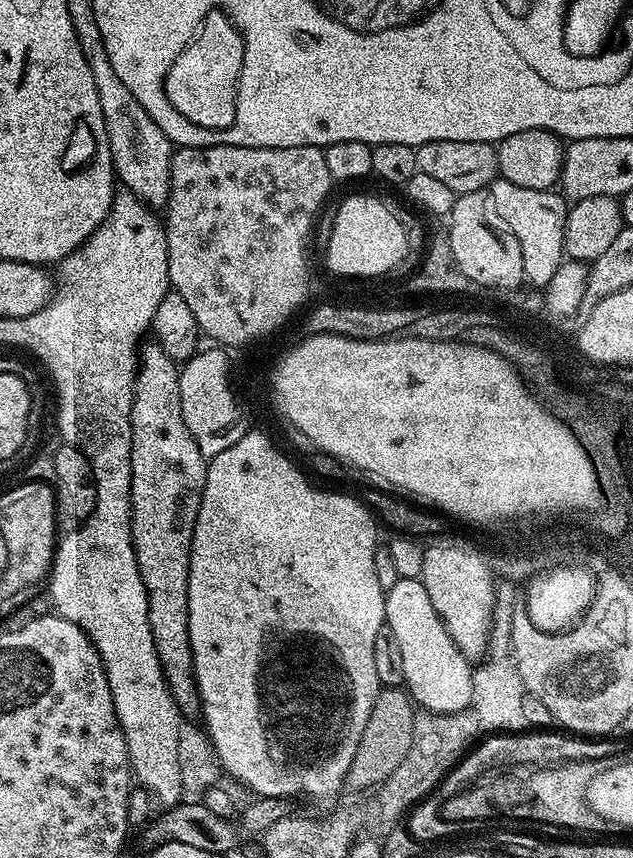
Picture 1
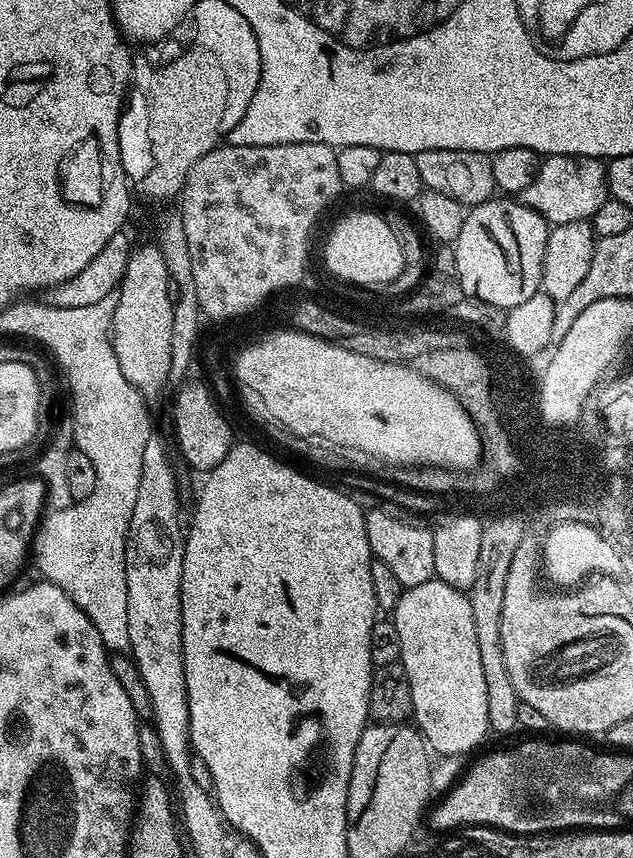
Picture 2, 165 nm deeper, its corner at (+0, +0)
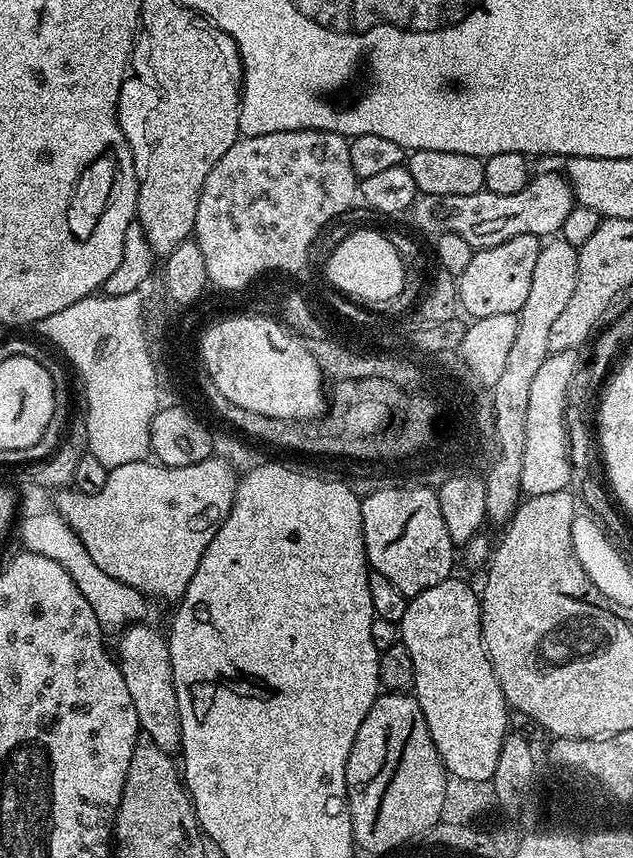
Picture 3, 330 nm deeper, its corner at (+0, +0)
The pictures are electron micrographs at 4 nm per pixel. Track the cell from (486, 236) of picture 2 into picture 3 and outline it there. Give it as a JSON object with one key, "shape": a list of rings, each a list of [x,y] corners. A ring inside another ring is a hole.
{"shape":[[[518,234],[498,246],[481,248],[473,251],[470,266],[458,273],[458,304],[469,312],[469,317],[481,320],[494,314],[518,314],[526,302],[526,294],[530,294],[530,277],[534,274],[534,262],[538,262],[541,237],[530,234]]]}

